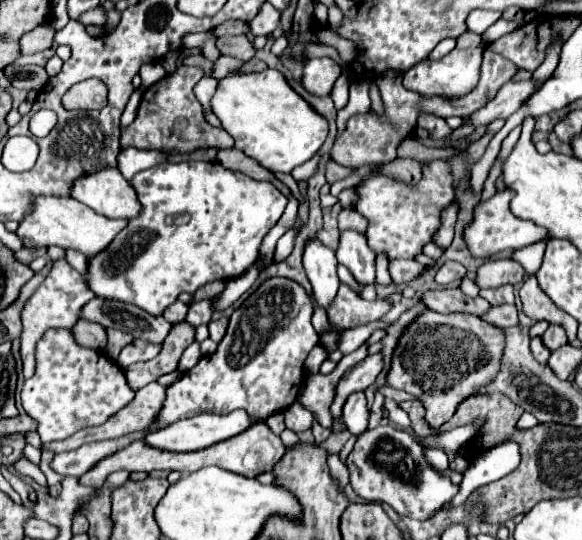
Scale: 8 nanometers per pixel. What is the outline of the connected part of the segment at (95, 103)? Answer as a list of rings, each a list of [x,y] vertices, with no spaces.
[[[86,79],[68,89],[62,99],[62,105],[68,111],[102,109],[107,104],[107,92],[106,85],[100,79]]]

